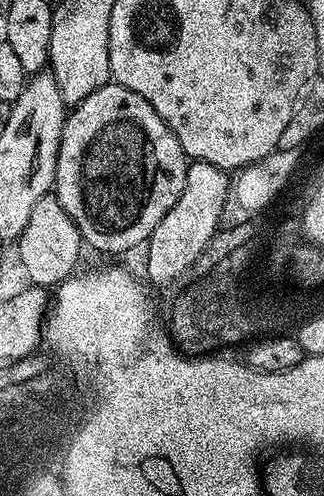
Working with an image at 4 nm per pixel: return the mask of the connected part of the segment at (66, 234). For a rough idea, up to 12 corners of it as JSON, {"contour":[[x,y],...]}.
{"contour":[[42,197],[20,235],[20,264],[36,286],[77,271],[78,226]]}

